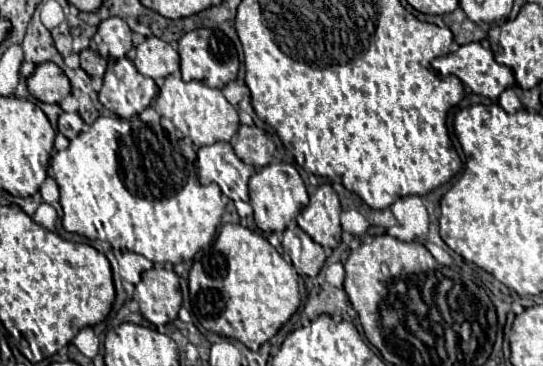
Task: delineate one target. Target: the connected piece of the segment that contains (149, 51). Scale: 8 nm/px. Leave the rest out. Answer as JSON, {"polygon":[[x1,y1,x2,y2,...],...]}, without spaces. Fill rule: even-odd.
{"polygon":[[151,36,135,48,133,64,143,76,167,78,179,70,179,54,167,42]]}

